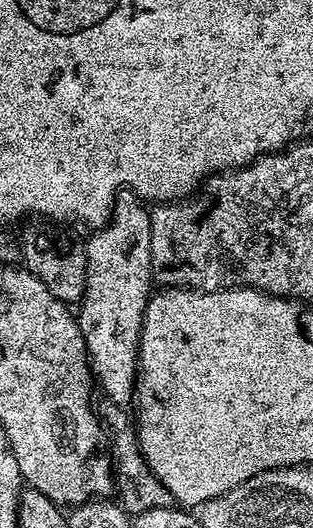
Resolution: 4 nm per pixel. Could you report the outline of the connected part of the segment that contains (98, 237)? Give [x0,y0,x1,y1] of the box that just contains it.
[75,192,154,408]

